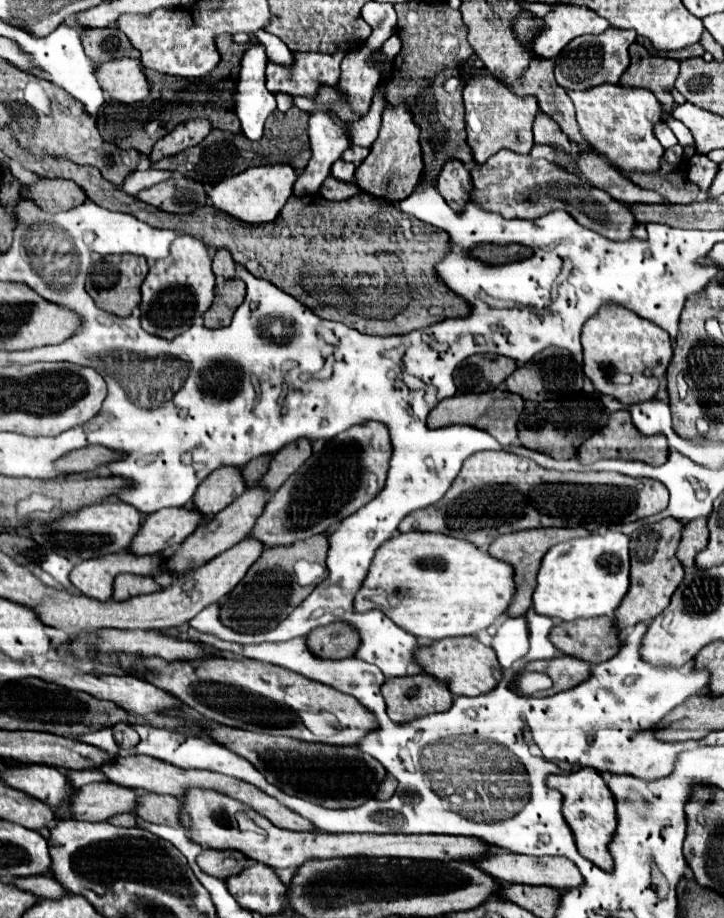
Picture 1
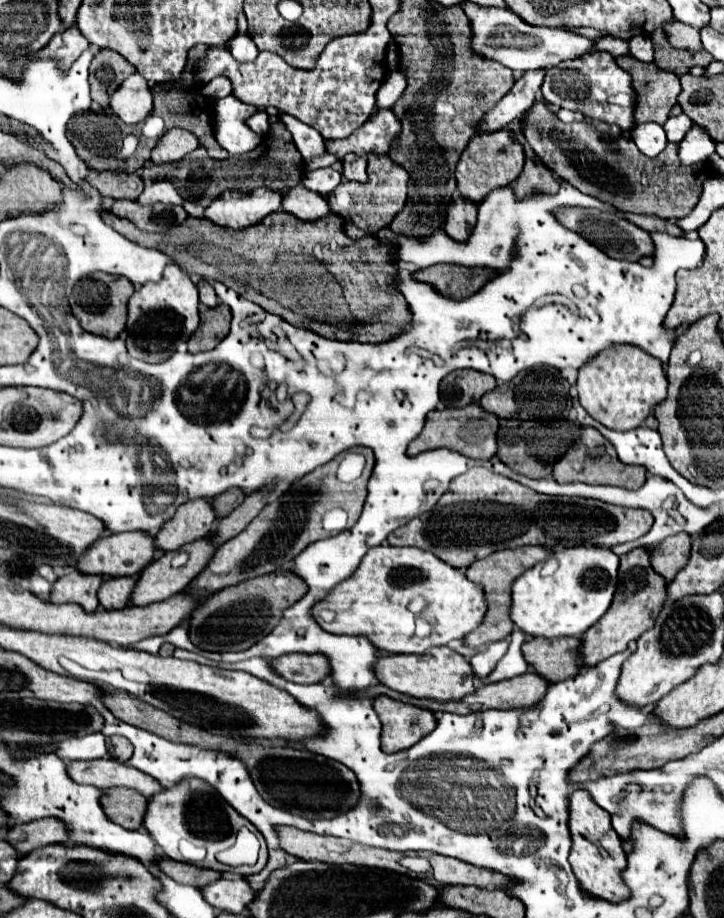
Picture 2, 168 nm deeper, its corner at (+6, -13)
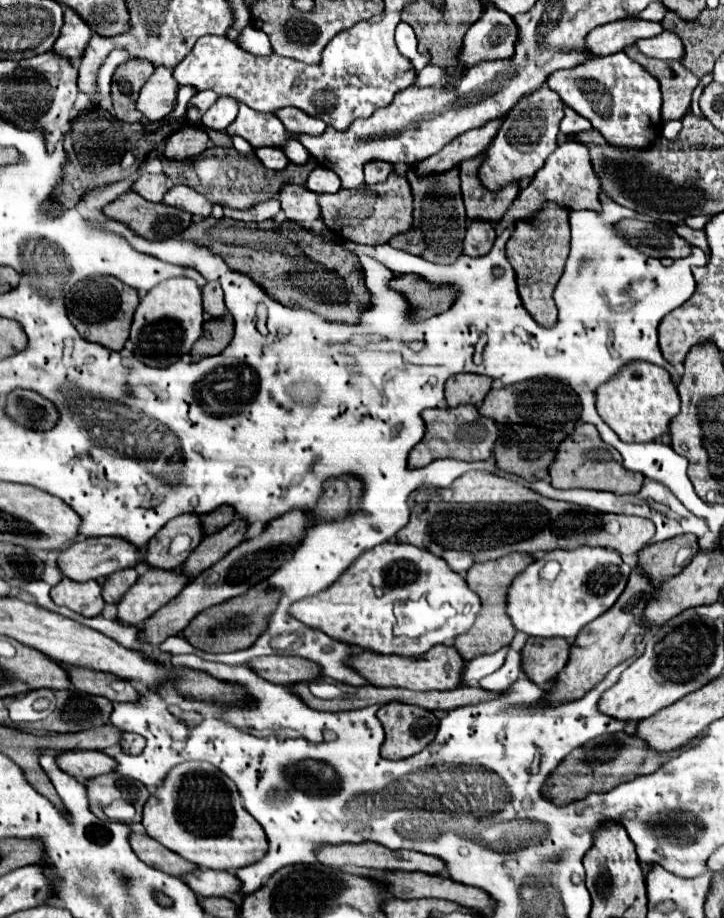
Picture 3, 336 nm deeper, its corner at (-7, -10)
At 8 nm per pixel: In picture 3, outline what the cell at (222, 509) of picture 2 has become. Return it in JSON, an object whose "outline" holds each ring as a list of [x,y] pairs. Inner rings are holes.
{"outline":[[[220,507],[220,509],[216,509],[216,511],[208,513],[208,515],[204,515],[204,517],[200,519],[204,535],[212,535],[212,531],[224,529],[228,523],[232,523],[234,515],[236,515],[236,513],[230,511],[230,507]]]}

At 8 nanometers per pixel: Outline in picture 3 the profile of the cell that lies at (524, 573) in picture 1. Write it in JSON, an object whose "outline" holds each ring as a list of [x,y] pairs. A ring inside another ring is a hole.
{"outline":[[[510,553],[502,559],[496,559],[496,561],[486,561],[486,563],[476,563],[468,569],[466,573],[466,583],[468,587],[480,597],[480,603],[482,603],[482,609],[474,621],[474,625],[458,635],[454,639],[454,647],[456,651],[462,655],[464,661],[470,661],[478,655],[484,655],[484,653],[496,653],[498,649],[502,647],[508,647],[510,641],[514,639],[514,633],[516,629],[512,627],[508,615],[504,613],[504,603],[506,603],[506,589],[508,589],[508,583],[520,573],[524,571],[526,565],[530,565],[532,557],[530,555],[524,555],[524,553]]]}

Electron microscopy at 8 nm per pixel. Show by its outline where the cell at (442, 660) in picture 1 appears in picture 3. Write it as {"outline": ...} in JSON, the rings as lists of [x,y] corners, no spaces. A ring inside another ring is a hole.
{"outline":[[[436,645],[420,657],[378,655],[372,651],[362,651],[362,653],[354,653],[348,665],[374,687],[402,687],[412,691],[448,691],[460,687],[460,671],[464,667],[464,659],[454,647]]]}

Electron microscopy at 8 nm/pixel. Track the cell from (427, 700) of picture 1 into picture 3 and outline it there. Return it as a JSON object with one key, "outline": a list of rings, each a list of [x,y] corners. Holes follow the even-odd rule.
{"outline":[[[398,701],[386,703],[378,709],[378,719],[384,727],[386,739],[382,743],[384,759],[406,759],[420,753],[436,735],[438,719],[432,711],[416,705],[402,705]]]}

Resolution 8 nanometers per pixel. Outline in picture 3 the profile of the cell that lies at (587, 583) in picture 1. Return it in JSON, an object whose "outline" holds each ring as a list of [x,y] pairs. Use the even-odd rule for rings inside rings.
{"outline":[[[578,547],[572,551],[554,549],[550,553],[542,553],[510,583],[506,595],[506,613],[514,629],[530,637],[562,637],[572,641],[584,625],[600,617],[616,603],[616,599],[626,587],[630,571],[632,569],[622,561],[622,557],[616,551],[608,551],[602,547]]]}

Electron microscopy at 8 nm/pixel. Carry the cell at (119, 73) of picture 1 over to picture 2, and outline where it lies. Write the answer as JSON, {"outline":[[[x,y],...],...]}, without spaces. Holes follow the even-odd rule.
{"outline":[[[135,72],[119,84],[109,96],[109,106],[125,124],[143,122],[145,116],[153,110],[153,98],[147,86],[147,80]]]}

